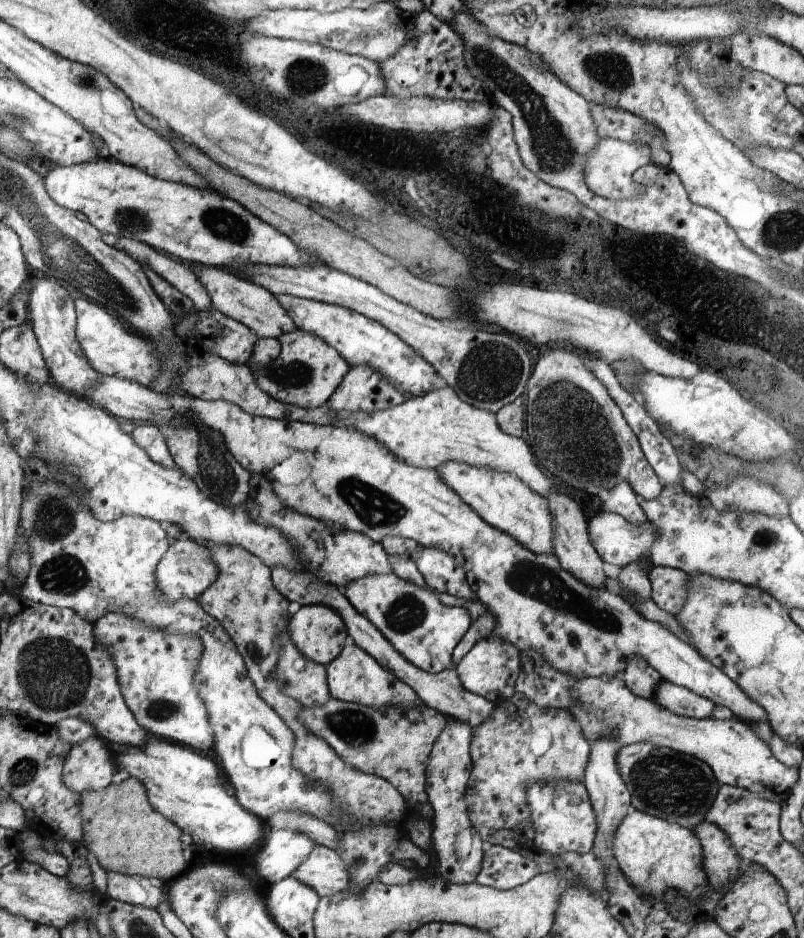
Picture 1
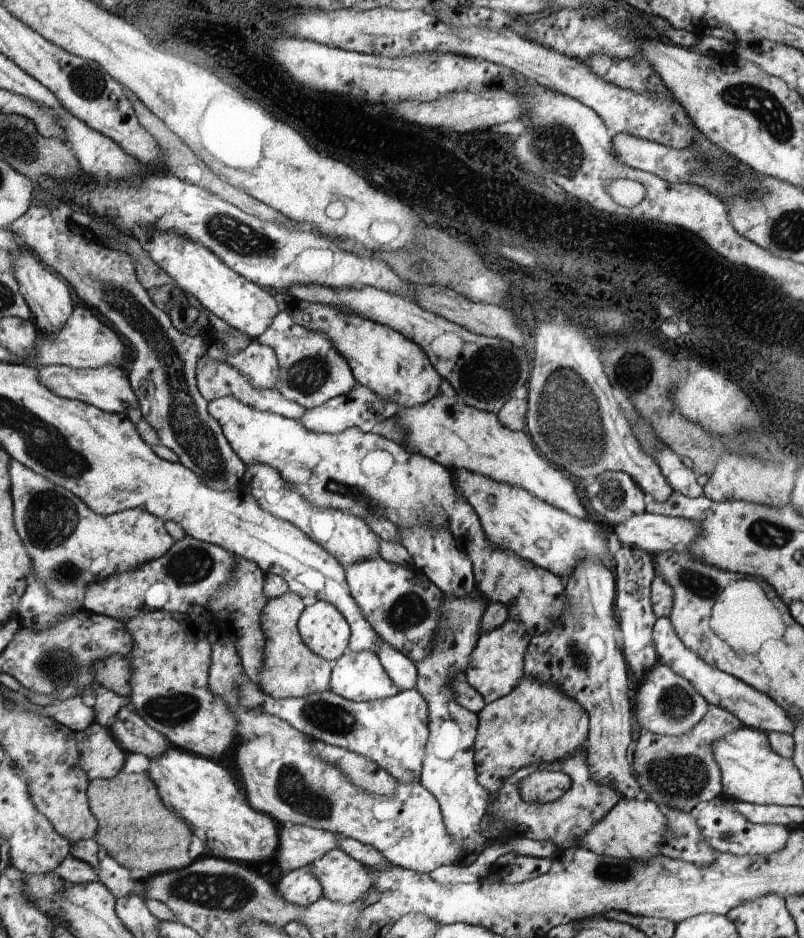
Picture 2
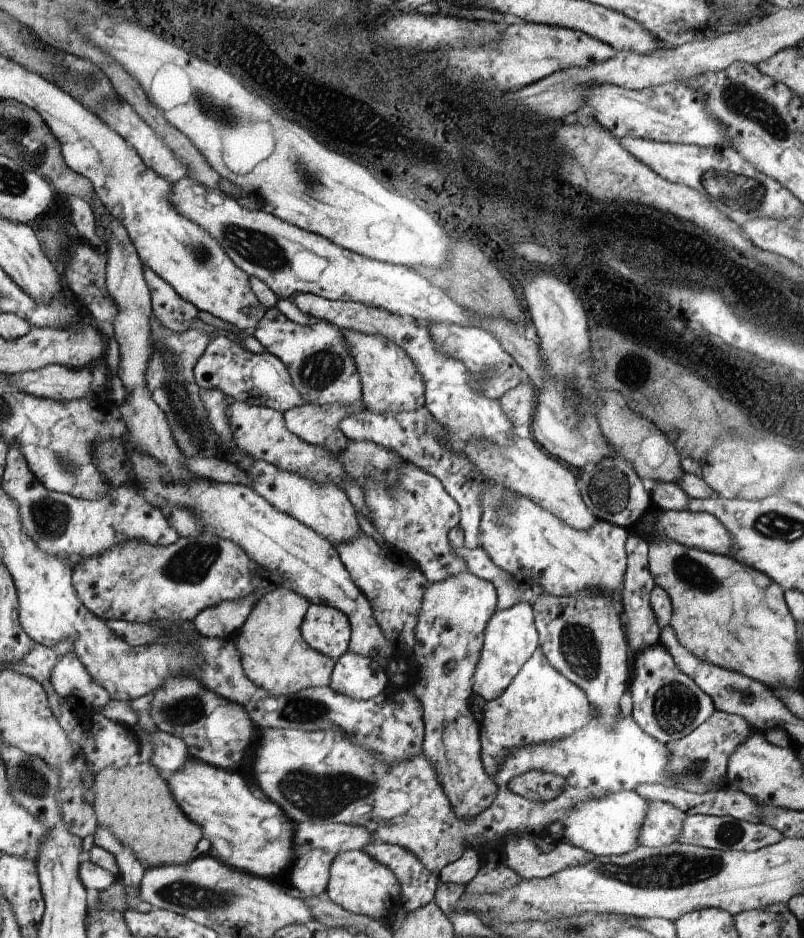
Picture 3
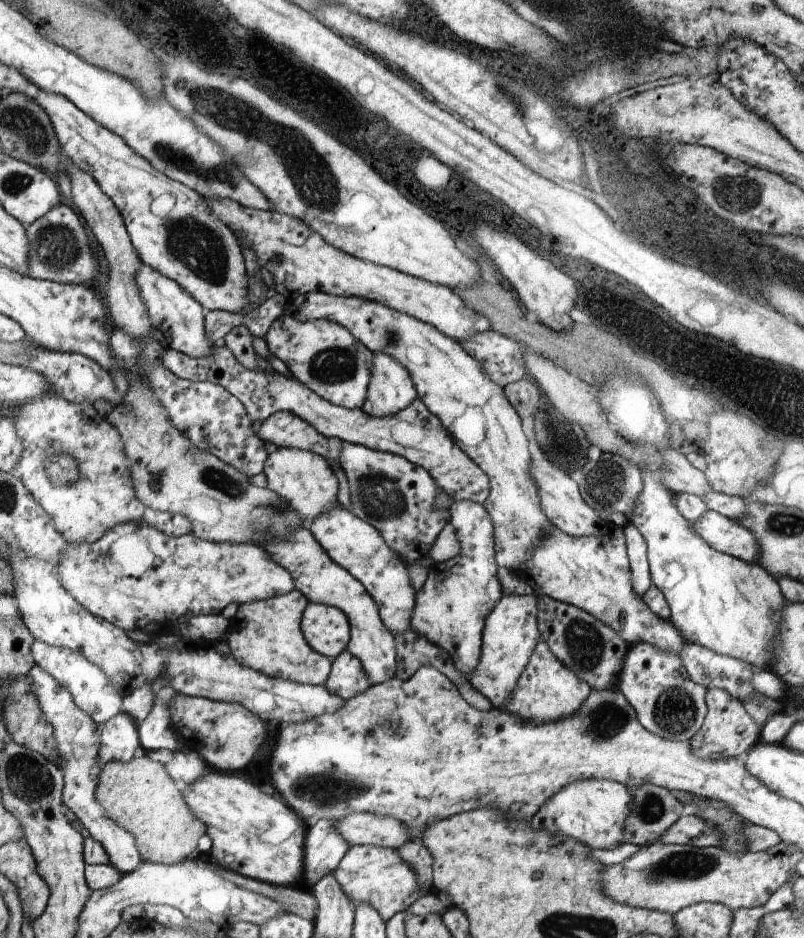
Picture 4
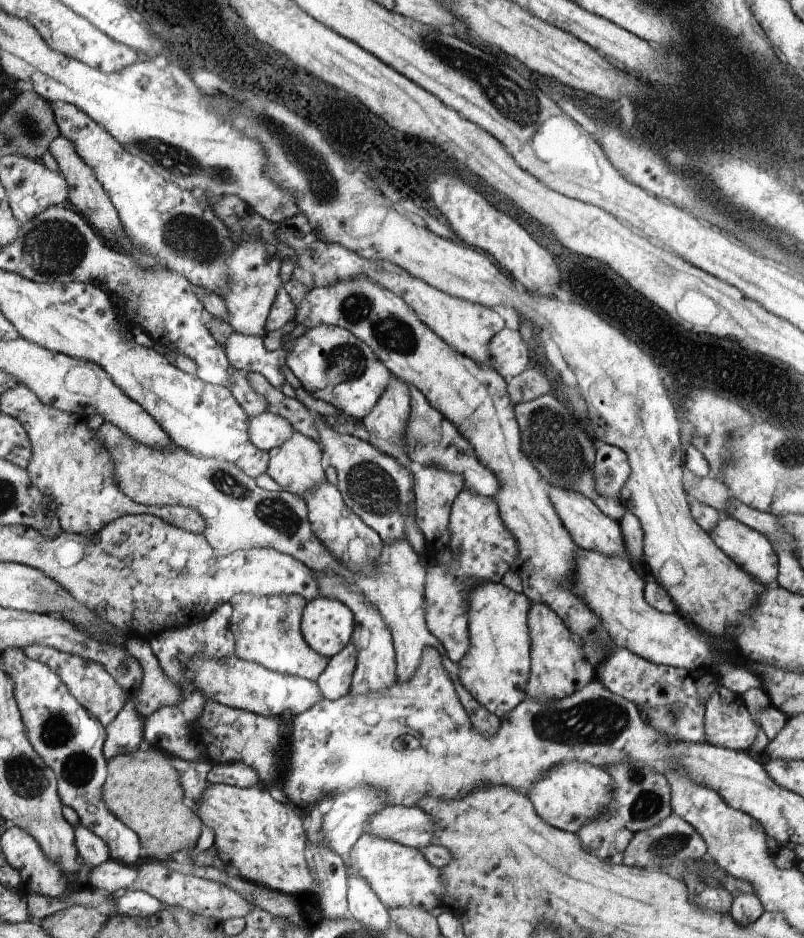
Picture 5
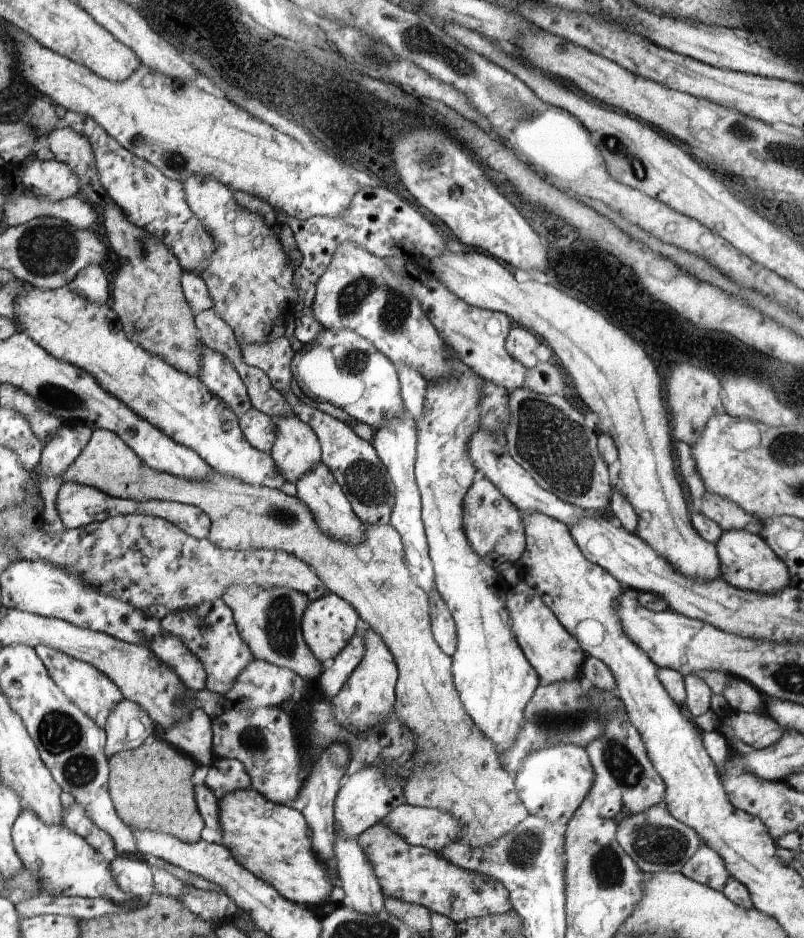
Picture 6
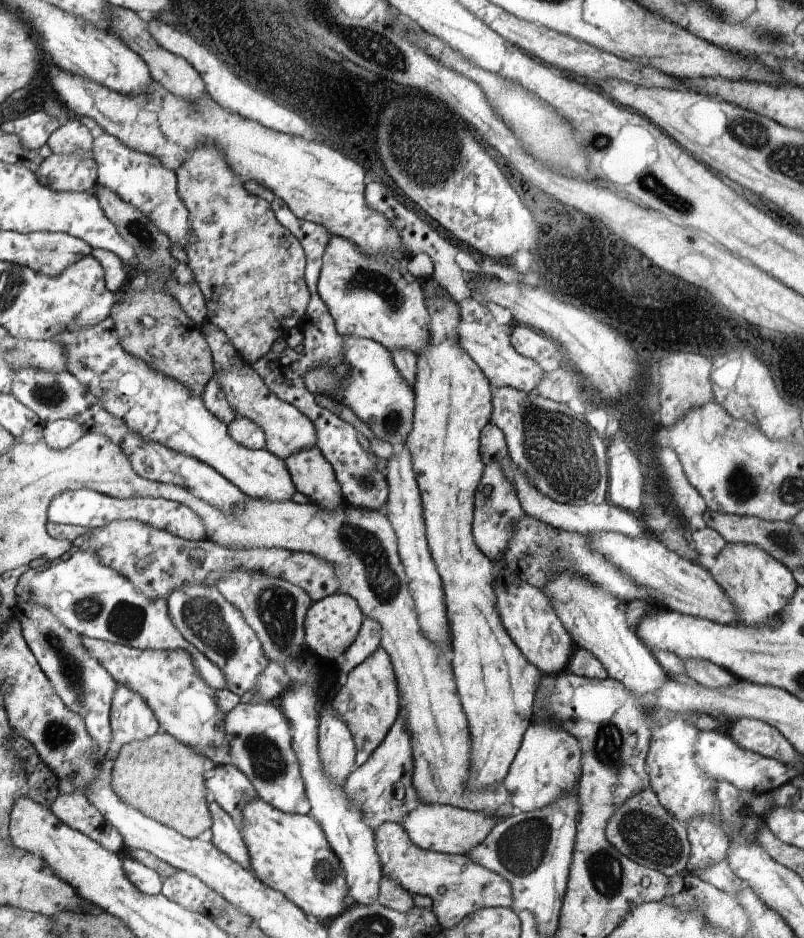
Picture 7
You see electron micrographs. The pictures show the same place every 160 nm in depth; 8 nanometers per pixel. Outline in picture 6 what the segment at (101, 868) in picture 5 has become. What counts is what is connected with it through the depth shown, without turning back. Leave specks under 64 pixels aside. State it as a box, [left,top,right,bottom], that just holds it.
[110,855,152,897]

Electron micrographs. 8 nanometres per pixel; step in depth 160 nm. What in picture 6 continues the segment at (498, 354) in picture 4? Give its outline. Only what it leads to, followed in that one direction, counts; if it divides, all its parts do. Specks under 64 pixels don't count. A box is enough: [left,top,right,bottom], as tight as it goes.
[504,326,542,369]

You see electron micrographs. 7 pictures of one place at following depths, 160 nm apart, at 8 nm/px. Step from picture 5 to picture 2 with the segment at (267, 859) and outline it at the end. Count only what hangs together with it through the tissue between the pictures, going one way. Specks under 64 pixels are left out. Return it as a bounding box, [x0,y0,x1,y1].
[144,747,277,862]

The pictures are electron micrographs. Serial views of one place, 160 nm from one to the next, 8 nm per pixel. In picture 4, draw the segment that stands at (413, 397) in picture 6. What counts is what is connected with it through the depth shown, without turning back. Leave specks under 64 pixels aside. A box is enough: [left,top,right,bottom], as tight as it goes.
[159,343,488,505]

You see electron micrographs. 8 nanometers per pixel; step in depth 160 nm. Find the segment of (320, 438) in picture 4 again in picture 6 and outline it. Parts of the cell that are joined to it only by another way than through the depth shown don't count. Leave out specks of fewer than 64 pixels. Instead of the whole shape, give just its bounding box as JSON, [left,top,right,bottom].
[238,408,275,453]

